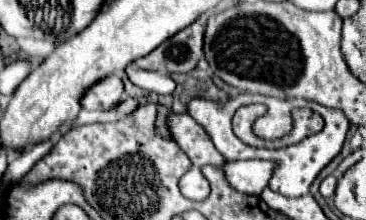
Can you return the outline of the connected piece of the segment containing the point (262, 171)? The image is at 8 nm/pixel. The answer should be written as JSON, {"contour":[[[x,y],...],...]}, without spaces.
{"contour":[[[241,160],[241,162],[227,162],[221,168],[233,188],[239,188],[239,192],[245,194],[259,196],[261,190],[269,184],[277,164],[273,160]]]}

